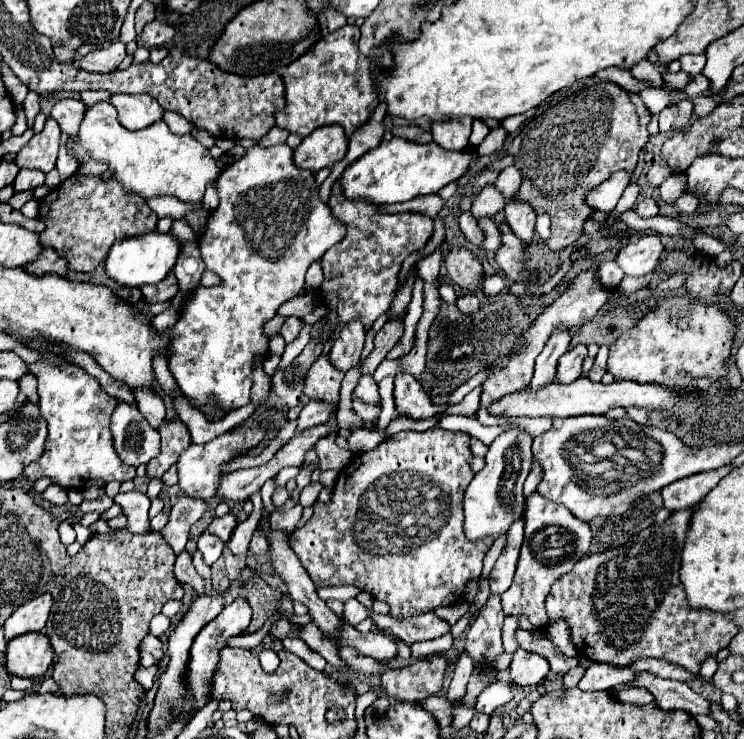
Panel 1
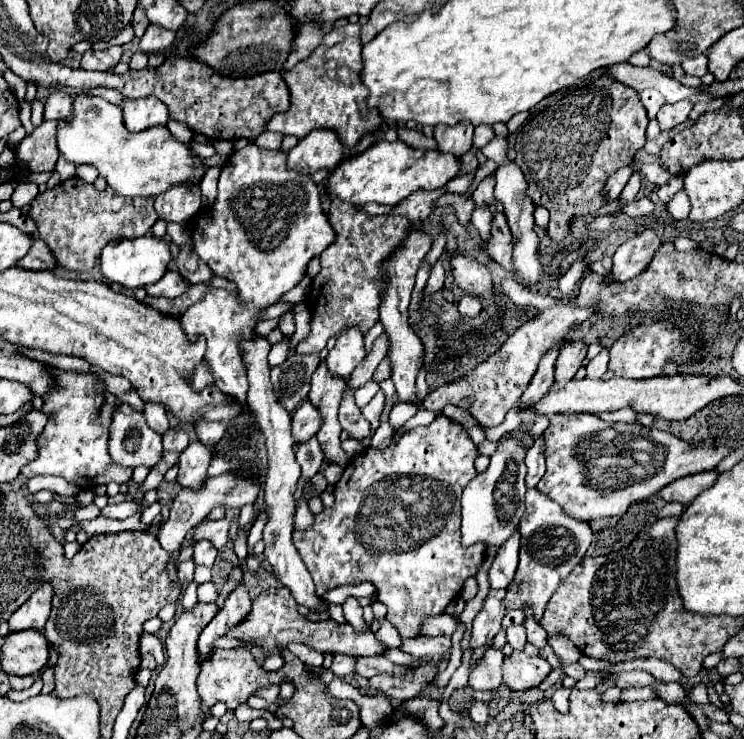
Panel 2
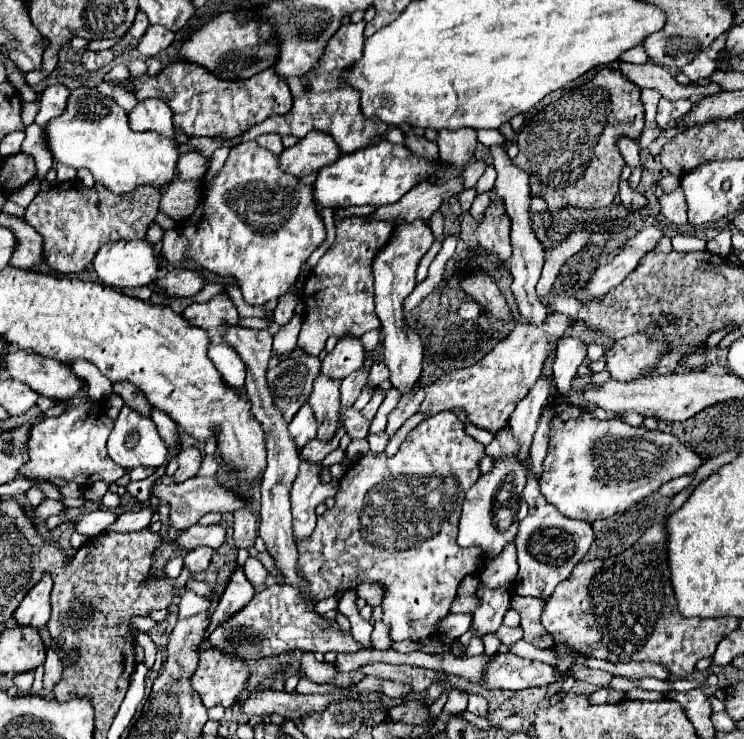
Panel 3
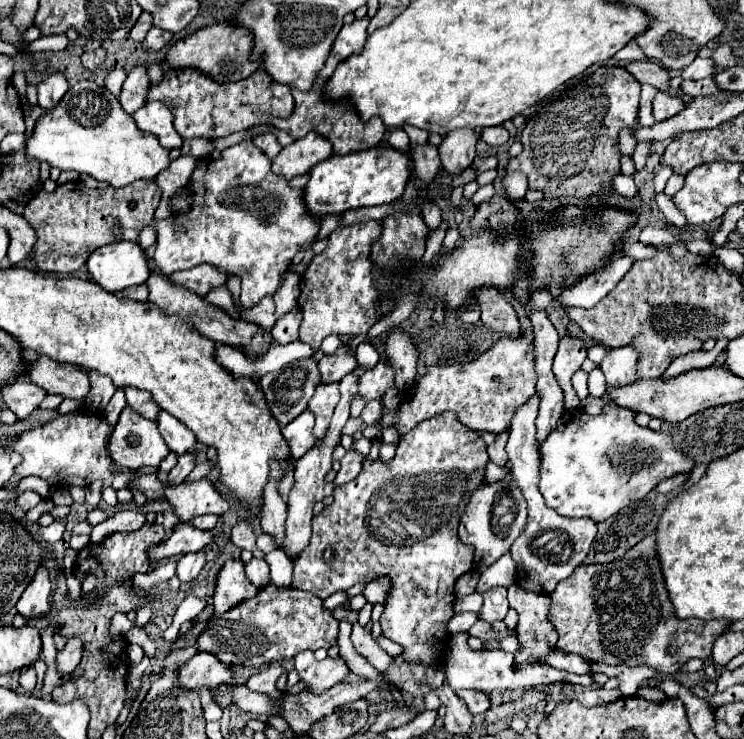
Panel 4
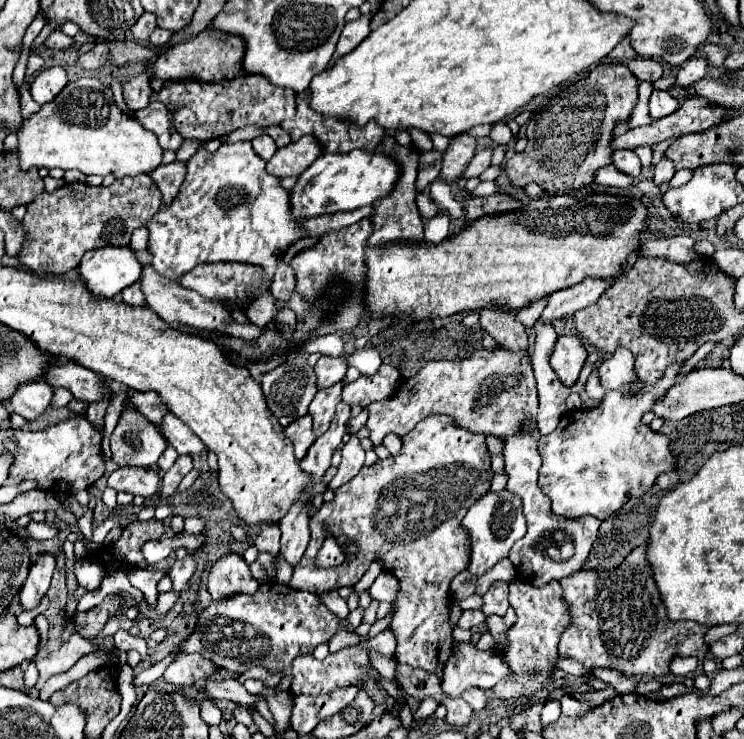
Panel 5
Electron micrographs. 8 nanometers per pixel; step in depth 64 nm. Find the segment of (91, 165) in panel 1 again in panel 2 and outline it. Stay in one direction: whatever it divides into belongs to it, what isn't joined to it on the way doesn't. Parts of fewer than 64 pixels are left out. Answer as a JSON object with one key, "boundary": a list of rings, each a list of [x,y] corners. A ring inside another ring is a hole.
{"boundary":[[[79,165],[76,167],[76,176],[88,183],[94,183],[98,178],[98,171],[91,165]],[[81,168],[81,169],[78,169]],[[85,168],[85,169],[82,169]],[[81,173],[81,174],[80,174]]]}

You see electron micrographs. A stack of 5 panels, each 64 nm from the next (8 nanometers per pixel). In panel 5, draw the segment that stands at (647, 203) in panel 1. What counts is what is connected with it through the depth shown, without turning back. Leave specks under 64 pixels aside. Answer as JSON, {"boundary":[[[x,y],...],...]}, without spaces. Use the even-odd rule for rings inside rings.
{"boundary":[[[610,166],[610,168],[604,168],[604,170],[600,170],[600,172],[596,174],[596,182],[598,182],[598,184],[604,184],[604,186],[630,188],[634,180],[632,180],[630,176],[626,176],[626,174],[622,174],[622,172],[618,172],[614,166]]]}

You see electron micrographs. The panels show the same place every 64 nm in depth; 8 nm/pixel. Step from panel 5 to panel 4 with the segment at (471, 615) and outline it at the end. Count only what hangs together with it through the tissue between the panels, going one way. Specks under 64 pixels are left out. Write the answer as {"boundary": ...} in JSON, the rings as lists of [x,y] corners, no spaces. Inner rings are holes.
{"boundary":[[[462,612],[462,614],[454,614],[448,620],[448,634],[456,634],[456,632],[468,632],[472,628],[472,624],[476,622],[476,612]]]}

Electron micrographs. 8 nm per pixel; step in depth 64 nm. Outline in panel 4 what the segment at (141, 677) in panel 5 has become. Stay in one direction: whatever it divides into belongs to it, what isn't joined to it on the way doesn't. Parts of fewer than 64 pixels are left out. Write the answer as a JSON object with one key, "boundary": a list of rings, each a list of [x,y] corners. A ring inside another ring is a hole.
{"boundary":[[[194,644],[188,648],[181,648],[175,651],[172,651],[165,659],[164,659],[164,668],[166,666],[176,664],[176,663],[184,663],[190,658],[192,658],[195,654],[199,653],[198,647]]]}

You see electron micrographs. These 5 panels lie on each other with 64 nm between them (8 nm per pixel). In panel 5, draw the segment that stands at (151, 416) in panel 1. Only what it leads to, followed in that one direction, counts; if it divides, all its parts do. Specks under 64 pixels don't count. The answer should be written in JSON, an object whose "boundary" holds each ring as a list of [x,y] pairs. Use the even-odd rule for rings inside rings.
{"boundary":[[[166,414],[162,420],[162,436],[166,438],[166,442],[170,446],[174,446],[174,450],[178,454],[200,454],[204,452],[204,444],[202,440],[176,416]]]}

